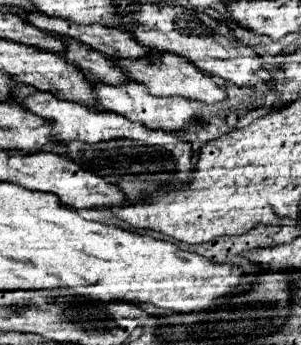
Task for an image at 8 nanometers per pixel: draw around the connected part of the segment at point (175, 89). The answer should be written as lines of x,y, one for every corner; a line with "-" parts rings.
148,51
148,55
142,59
120,59
120,57
112,57
112,59
114,59
114,63
118,63
118,67
122,67
128,73
128,77
132,81
144,83
146,91
150,91
150,95
158,95
158,97
180,95
180,97
210,103
210,105
218,105
218,103
226,101
226,91
220,85
216,85
214,77
200,73
192,63
188,63
186,59
182,59
178,55
170,55
166,51
164,53

